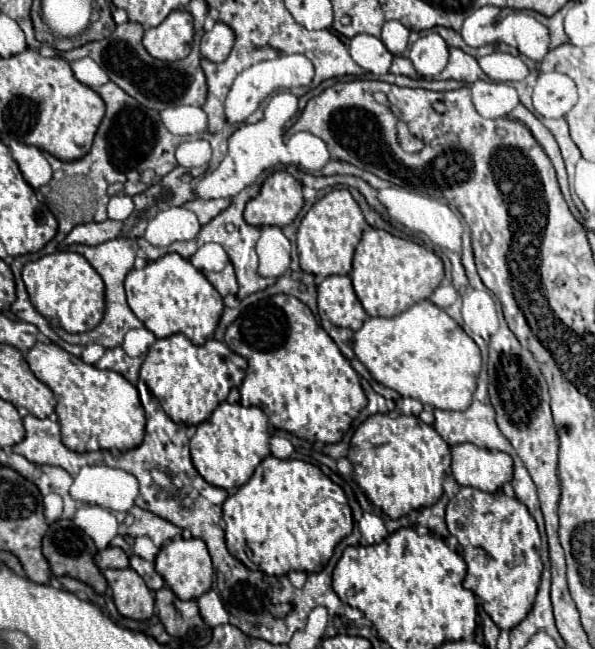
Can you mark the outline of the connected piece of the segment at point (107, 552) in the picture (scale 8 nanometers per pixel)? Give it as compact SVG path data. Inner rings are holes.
M107 547L103 551L97 551L95 565L101 571L103 569L125 569L125 567L129 567L129 557L117 547Z

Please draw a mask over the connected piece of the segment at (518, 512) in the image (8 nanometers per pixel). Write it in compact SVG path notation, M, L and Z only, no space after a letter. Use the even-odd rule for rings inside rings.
M461 487L447 505L447 527L463 547L463 559L467 563L463 585L479 597L485 613L499 629L511 631L531 611L543 571L539 557L541 537L535 519L531 519L519 499L503 491L491 495L473 487Z

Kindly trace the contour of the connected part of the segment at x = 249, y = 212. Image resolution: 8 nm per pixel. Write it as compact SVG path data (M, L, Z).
M275 171L265 179L261 193L247 203L245 221L253 227L285 227L303 207L303 185L287 171Z

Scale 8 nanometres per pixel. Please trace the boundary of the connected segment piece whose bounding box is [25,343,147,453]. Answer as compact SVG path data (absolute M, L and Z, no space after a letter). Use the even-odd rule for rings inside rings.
M35 343L25 359L35 377L55 393L55 413L61 425L61 441L67 449L75 453L117 449L123 453L131 447L139 447L145 435L145 409L139 401L137 389L123 379L123 375L87 365L53 343Z

